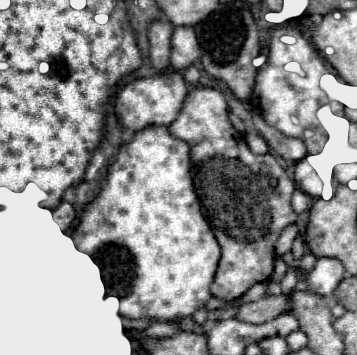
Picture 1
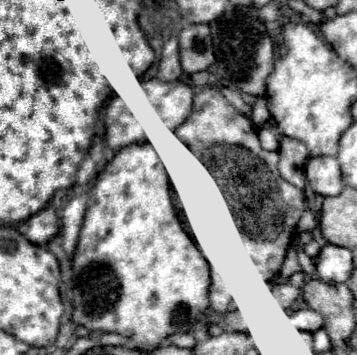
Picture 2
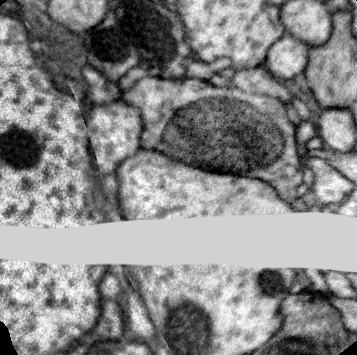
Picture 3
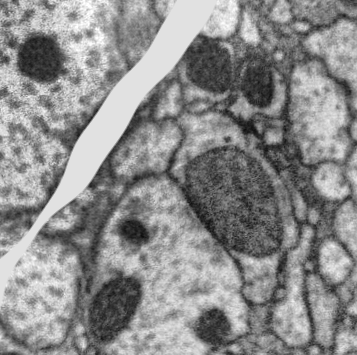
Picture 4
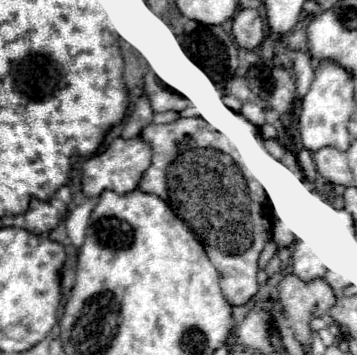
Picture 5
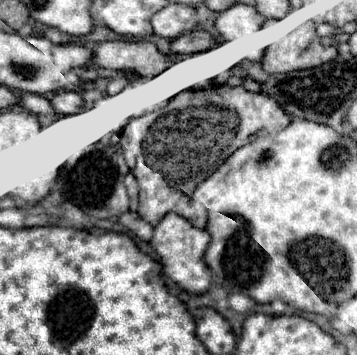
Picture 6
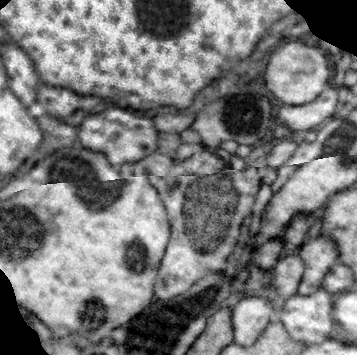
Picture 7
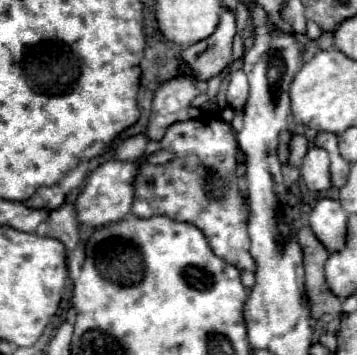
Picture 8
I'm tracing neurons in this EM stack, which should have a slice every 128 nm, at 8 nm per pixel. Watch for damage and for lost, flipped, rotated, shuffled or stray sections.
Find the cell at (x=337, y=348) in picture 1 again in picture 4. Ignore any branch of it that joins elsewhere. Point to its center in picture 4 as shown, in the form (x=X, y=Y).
(x=324, y=302)

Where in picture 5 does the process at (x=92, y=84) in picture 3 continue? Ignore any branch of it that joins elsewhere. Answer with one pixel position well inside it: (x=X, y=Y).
(x=141, y=116)

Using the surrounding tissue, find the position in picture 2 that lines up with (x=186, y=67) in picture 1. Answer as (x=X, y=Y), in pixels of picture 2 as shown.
(x=195, y=62)

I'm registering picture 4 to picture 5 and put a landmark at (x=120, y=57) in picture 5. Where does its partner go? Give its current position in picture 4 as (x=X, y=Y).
(x=122, y=40)

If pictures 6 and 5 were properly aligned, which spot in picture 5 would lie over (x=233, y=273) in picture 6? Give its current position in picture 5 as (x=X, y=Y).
(x=98, y=229)

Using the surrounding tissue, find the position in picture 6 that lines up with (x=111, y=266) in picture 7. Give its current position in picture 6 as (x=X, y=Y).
(x=292, y=172)

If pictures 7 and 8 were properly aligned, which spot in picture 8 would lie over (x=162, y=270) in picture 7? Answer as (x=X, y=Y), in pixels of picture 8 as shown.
(x=228, y=262)

